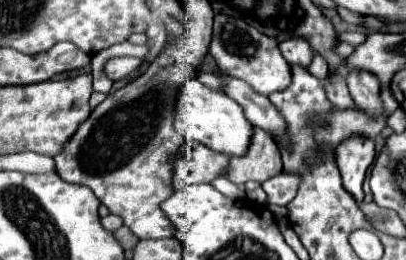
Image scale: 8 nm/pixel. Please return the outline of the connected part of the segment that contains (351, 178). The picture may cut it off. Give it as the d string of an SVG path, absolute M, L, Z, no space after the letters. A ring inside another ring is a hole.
M349 139L335 151L335 163L341 173L341 181L345 191L349 191L355 201L363 199L363 179L367 169L375 159L375 143L373 139Z

